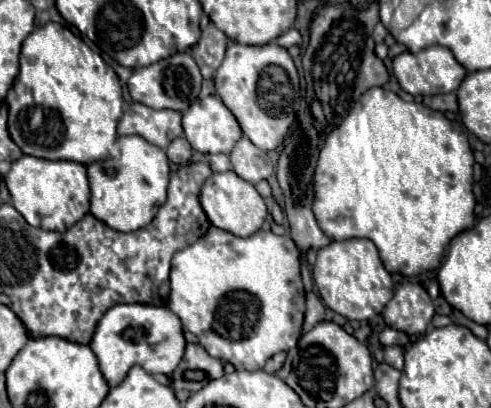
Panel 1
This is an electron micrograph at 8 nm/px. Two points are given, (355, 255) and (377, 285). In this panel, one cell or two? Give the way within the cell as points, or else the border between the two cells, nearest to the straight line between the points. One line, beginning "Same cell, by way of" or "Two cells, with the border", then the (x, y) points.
Same cell, by way of (362, 258)

